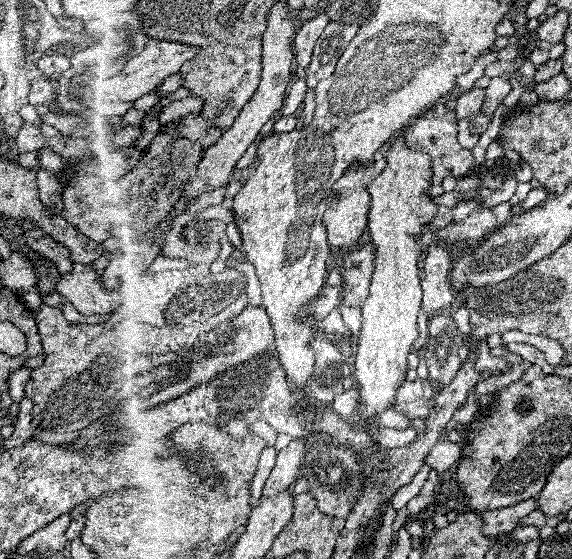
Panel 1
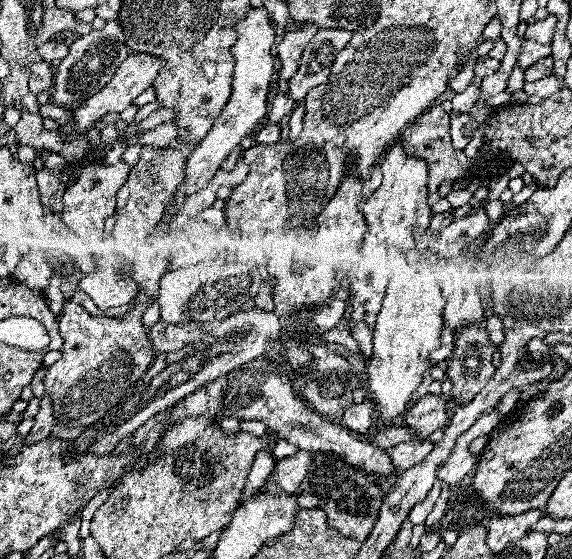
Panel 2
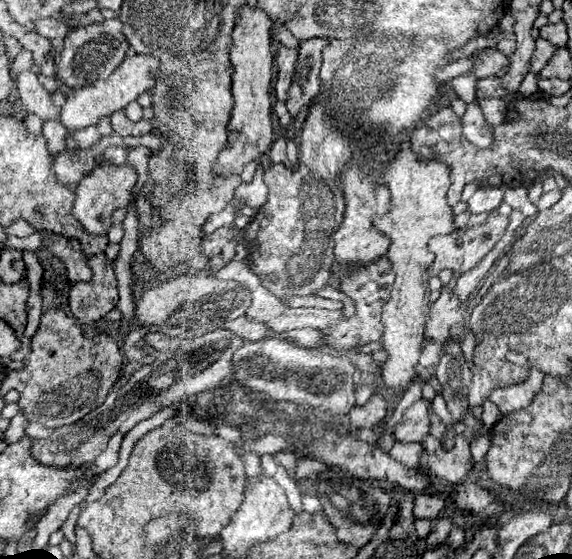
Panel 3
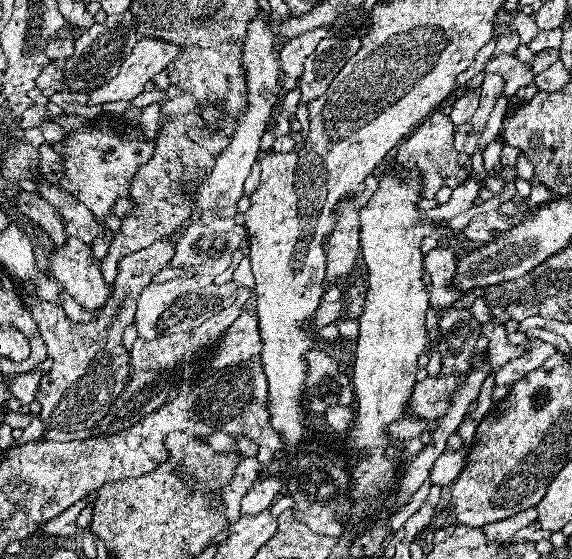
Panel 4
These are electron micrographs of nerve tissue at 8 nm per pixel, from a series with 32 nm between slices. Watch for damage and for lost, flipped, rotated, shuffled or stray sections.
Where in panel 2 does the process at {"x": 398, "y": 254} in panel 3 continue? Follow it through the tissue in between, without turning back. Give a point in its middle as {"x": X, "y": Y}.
{"x": 407, "y": 329}

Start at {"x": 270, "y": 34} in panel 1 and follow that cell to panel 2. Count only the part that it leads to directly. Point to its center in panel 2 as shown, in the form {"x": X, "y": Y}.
{"x": 246, "y": 110}

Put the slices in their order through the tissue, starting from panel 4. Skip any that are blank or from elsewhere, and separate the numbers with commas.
4, 1, 2, 3

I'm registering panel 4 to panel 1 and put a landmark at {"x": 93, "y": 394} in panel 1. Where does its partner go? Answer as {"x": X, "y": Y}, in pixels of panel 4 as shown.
{"x": 93, "y": 397}

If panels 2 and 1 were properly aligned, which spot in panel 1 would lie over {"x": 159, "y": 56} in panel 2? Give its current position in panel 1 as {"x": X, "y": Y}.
{"x": 185, "y": 45}

